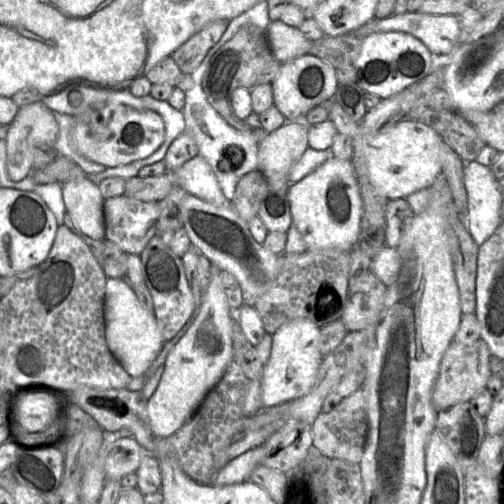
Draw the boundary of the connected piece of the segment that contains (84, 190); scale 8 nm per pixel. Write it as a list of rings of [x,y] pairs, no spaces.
[[[77,178],[61,184],[66,211],[83,233],[95,240],[105,239],[102,197],[96,184],[87,178]]]

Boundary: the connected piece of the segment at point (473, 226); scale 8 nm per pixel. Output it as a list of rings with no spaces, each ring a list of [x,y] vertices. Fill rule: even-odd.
[[[473,160],[464,164],[468,195],[467,230],[480,247],[502,222],[503,194],[489,167]]]

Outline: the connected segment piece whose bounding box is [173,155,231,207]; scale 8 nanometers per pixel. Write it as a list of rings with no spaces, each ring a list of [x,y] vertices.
[[[196,155],[173,173],[177,176],[178,186],[185,189],[187,194],[218,207],[231,205],[223,195],[210,165],[202,156]]]

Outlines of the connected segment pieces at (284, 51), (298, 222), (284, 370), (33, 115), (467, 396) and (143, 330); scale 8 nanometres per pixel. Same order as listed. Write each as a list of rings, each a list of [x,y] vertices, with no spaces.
[[[280,20],[270,21],[266,36],[273,57],[280,63],[308,54],[313,44],[298,28],[288,26]]]
[[[331,156],[300,181],[291,184],[287,193],[292,223],[301,234],[307,250],[339,249],[349,251],[359,240],[363,200],[351,160]]]
[[[294,319],[280,326],[272,334],[271,352],[263,365],[261,400],[263,407],[272,407],[299,398],[312,388],[322,362],[318,342],[320,327],[305,319]]]
[[[42,101],[19,108],[17,115],[8,127],[6,136],[7,158],[6,168],[12,181],[23,180],[33,169],[35,149],[38,147],[53,147],[59,126],[54,117],[54,112]]]
[[[478,339],[465,345],[452,341],[445,351],[439,366],[439,373],[432,390],[432,405],[438,412],[461,402],[469,402],[476,394],[486,388],[492,372],[489,367],[491,352],[488,345]]]
[[[108,278],[106,281],[104,319],[106,341],[111,353],[131,377],[144,375],[165,341],[154,313],[141,305],[133,289],[121,278]]]

